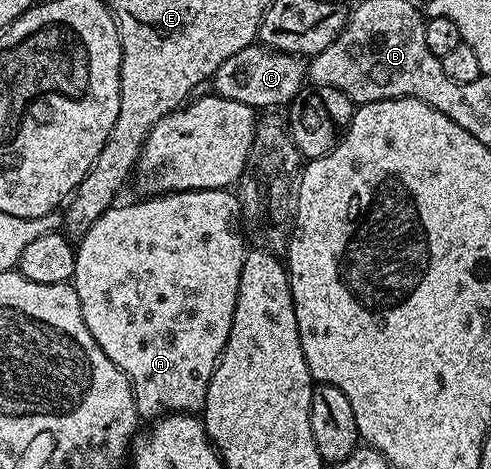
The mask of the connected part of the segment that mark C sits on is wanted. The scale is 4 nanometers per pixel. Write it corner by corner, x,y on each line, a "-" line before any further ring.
251,45
240,49
240,53
232,53
232,57
228,57
222,62
220,69
216,69
212,77
212,91
228,101
240,101
255,109
274,109
277,103
286,103
294,98
297,100
298,90
307,79
308,63
303,56
272,51
269,47
261,45

